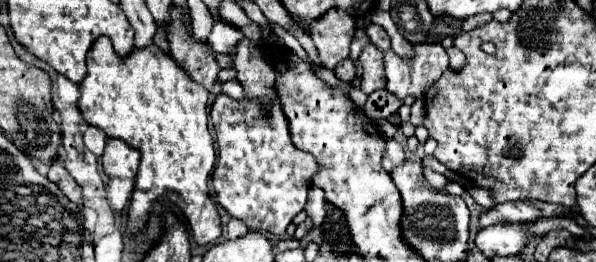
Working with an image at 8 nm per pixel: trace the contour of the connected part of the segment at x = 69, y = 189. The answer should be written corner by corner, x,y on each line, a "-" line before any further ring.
56,158
54,162
50,162
50,170
48,170
48,178
52,182
56,182
60,186
60,190
76,204
82,204
80,200
80,188
78,184
74,182
74,178
68,174
68,170
62,166
62,162

